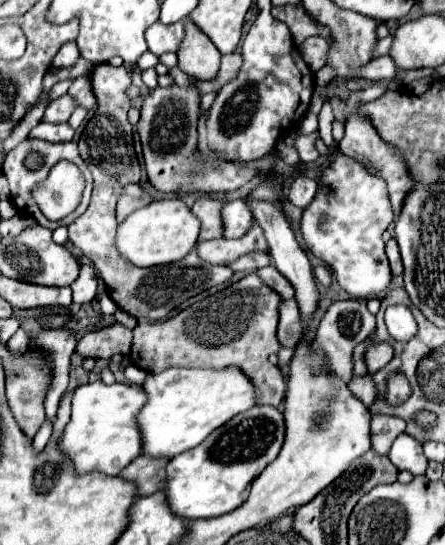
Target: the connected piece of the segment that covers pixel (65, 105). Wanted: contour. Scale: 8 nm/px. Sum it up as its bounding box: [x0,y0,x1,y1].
[42,94,78,122]

